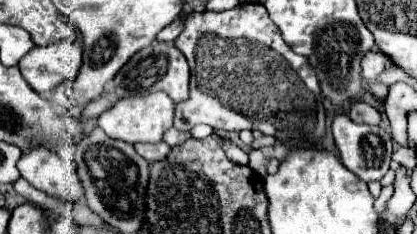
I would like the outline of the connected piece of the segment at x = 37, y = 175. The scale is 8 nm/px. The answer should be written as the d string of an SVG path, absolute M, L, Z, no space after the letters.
M33 149L25 153L17 163L21 177L35 189L59 199L67 207L83 199L83 189L73 167L69 169L57 155L47 149Z

